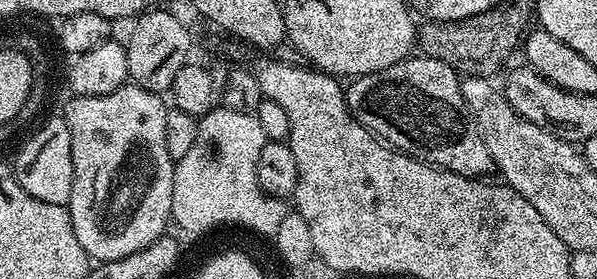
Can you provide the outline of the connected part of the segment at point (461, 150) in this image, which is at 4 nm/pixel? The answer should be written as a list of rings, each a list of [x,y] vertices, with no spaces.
[[[410,56],[379,72],[358,74],[350,82],[344,91],[351,116],[393,149],[464,178],[480,179],[494,169],[491,152],[466,111],[461,78],[450,64]]]

